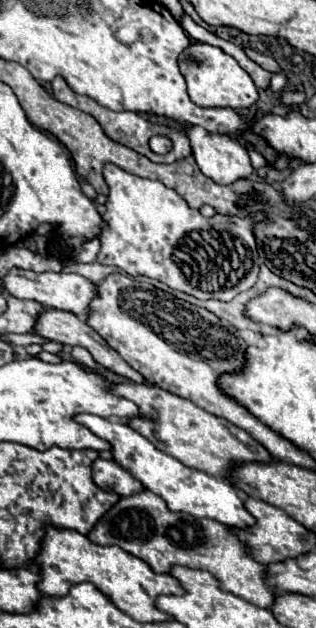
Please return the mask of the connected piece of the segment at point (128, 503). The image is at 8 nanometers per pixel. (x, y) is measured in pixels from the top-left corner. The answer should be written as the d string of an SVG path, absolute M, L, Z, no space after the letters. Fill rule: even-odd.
M143 490L135 496L127 496L121 498L105 516L101 516L101 520L95 524L95 528L89 532L89 540L95 544L115 544L119 548L123 548L125 552L141 558L143 562L147 562L155 572L169 572L173 566L187 566L187 568L197 568L197 570L207 570L213 576L217 576L221 580L221 588L225 588L227 592L233 592L245 600L249 600L251 604L259 606L259 608L271 608L279 590L267 584L267 564L257 562L247 544L241 542L237 538L237 534L233 532L233 528L225 526L225 524L217 524L215 520L205 520L205 518L195 518L189 516L185 512L171 512L165 504L165 500L161 500L161 496Z

